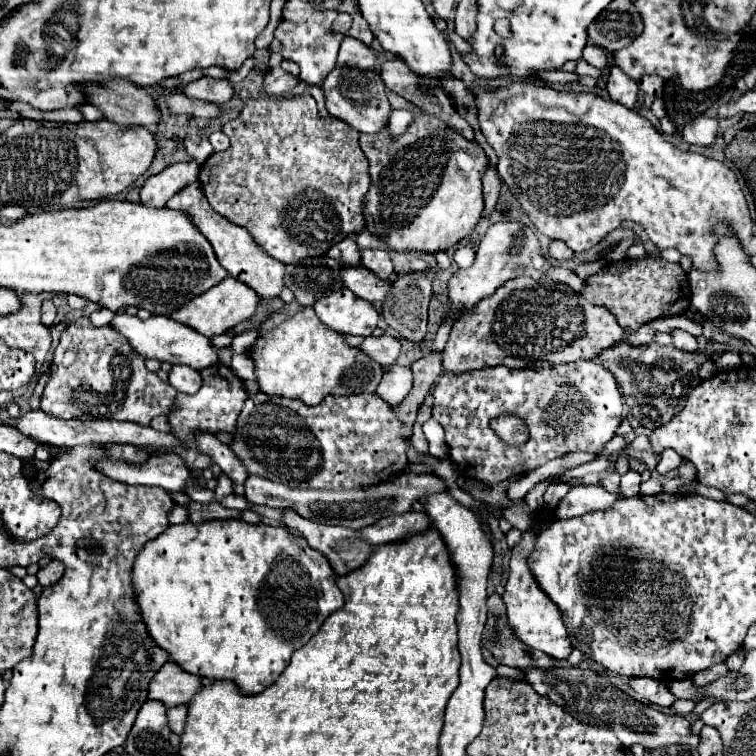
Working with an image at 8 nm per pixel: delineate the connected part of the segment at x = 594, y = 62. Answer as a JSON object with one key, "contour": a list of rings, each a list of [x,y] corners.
{"contour":[[[588,43],[588,45],[584,47],[584,59],[586,59],[592,67],[602,69],[602,67],[606,67],[608,55],[606,55],[606,51],[604,51],[602,47],[598,47],[598,45],[594,45],[594,43]]]}

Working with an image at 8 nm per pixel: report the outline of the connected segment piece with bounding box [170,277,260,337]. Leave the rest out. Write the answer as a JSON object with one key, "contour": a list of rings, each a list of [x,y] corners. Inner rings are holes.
{"contour":[[[226,277],[220,285],[216,285],[216,289],[210,289],[208,293],[202,293],[200,297],[188,301],[182,309],[174,311],[170,317],[184,325],[190,325],[204,337],[214,337],[214,335],[222,335],[230,327],[236,327],[238,323],[248,321],[256,313],[258,301],[260,301],[260,297],[254,289],[248,289],[248,285],[244,285],[242,281]]]}

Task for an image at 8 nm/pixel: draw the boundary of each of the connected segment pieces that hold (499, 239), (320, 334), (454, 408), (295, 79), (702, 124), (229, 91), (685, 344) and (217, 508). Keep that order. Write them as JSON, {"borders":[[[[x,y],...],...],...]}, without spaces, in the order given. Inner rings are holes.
{"borders":[[[[504,219],[494,223],[488,233],[484,235],[478,251],[474,265],[470,269],[458,269],[452,279],[448,281],[448,293],[450,293],[450,307],[460,309],[460,313],[476,305],[480,299],[492,295],[502,283],[508,279],[516,279],[520,275],[530,275],[530,277],[552,277],[560,283],[566,283],[570,289],[580,293],[584,281],[570,269],[570,267],[552,267],[548,259],[540,251],[538,237],[530,227],[526,227],[520,219]]],[[[312,307],[302,309],[292,319],[262,333],[248,355],[254,359],[260,391],[292,399],[298,397],[306,405],[318,405],[330,393],[374,393],[384,375],[380,363],[374,363],[366,353],[360,353],[358,347],[350,347],[342,333],[328,329]]],[[[572,361],[556,367],[524,367],[510,369],[504,365],[468,371],[468,373],[444,373],[432,391],[434,407],[432,417],[444,427],[448,455],[460,473],[482,481],[486,485],[498,485],[510,475],[532,471],[568,451],[604,451],[606,443],[616,435],[622,421],[622,395],[614,375],[594,361]],[[498,415],[516,415],[528,427],[528,441],[514,447],[506,445],[490,427],[490,421]]],[[[274,67],[268,69],[264,73],[264,81],[262,87],[268,95],[276,95],[276,97],[284,97],[288,91],[292,91],[296,85],[300,83],[298,75],[290,75],[286,73],[282,67]]],[[[694,117],[682,129],[682,137],[692,145],[712,145],[718,131],[718,121],[710,117]]],[[[202,77],[198,81],[190,81],[190,83],[180,83],[178,89],[194,99],[202,99],[208,103],[216,103],[216,105],[224,105],[232,99],[234,89],[230,85],[230,81],[226,79],[212,79],[212,77]]],[[[682,329],[670,331],[670,337],[672,337],[672,345],[678,347],[678,349],[682,349],[682,351],[696,351],[698,349],[696,337],[692,337],[690,333],[686,333]]],[[[218,501],[190,503],[188,513],[190,513],[192,523],[204,523],[204,521],[214,521],[214,519],[240,519],[242,517],[242,511],[228,509],[228,507],[220,505]]]]}

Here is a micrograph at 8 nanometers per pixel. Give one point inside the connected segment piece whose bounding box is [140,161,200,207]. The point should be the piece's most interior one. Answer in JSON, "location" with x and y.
{"location":[157,190]}

